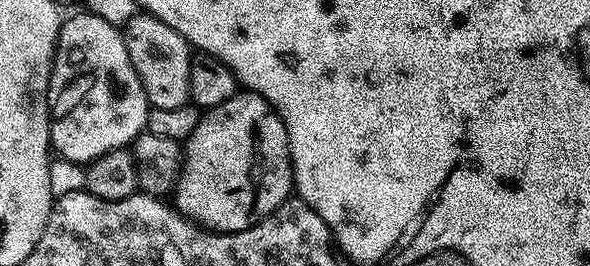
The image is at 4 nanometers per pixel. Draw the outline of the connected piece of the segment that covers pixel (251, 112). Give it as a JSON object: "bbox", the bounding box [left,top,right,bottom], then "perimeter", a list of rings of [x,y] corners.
{"bbox":[173,92,294,234],"perimeter":[[[237,92],[219,106],[201,115],[190,138],[184,143],[182,167],[173,185],[173,205],[183,218],[220,234],[247,230],[291,197],[294,190],[294,169],[290,163],[288,132],[277,114],[262,97],[253,92]]]}

